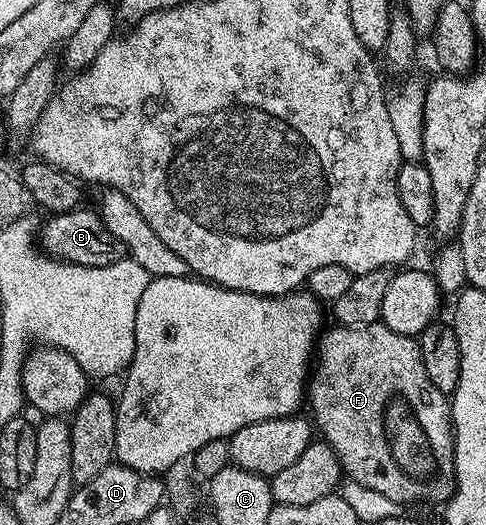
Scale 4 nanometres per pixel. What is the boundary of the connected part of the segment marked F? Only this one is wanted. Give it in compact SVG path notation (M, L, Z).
M382 321L360 327L335 325L332 328L327 336L324 334L318 340L317 362L305 387L305 399L309 407L311 403L310 414L313 416L314 426L318 430L319 427L323 430L322 438L337 453L339 464L343 466L344 476L356 479L361 485L389 497L389 501L410 505L410 503L423 503L428 499L431 503L439 503L438 505L446 504L455 491L455 436L451 430L451 404L448 396L443 395L441 389L433 385L433 381L429 381L429 376L425 373L425 365L421 361L418 342L412 336L393 333L393 329L386 327Z

